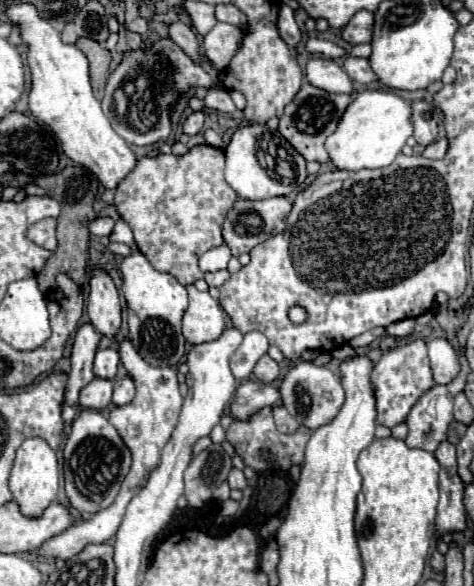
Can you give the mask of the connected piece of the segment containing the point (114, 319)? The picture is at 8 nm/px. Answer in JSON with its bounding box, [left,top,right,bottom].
[87,270,121,338]

